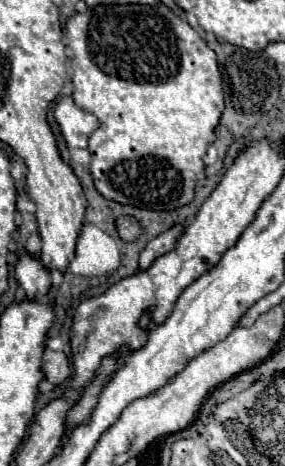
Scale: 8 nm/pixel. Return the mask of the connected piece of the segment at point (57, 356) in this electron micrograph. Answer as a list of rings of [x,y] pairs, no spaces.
[[[45,350],[43,354],[43,372],[45,378],[53,384],[63,384],[69,374],[71,374],[71,366],[67,356],[61,350]]]

